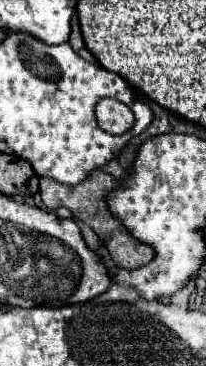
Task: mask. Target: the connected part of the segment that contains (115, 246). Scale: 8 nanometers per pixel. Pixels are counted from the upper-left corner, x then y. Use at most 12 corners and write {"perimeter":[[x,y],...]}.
{"perimeter":[[103,171],[79,185],[39,179],[47,209],[67,207],[97,233],[117,267],[151,261],[151,247],[113,219],[103,197],[117,185]]}

